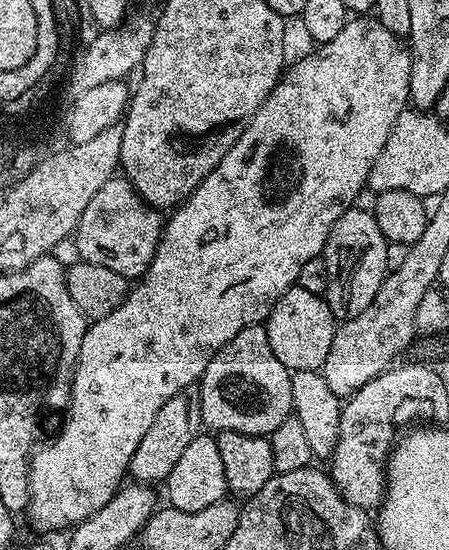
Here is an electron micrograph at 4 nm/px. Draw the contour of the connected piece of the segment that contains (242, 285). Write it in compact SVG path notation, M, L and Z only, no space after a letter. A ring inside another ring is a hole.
M353 16L346 21L343 32L339 32L339 36L335 36L335 40L330 42L322 42L312 51L311 54L307 55L305 59L301 59L298 62L290 65L288 69L282 73L281 81L277 83L276 88L269 93L267 100L263 100L261 107L249 117L248 122L245 123L245 131L239 136L239 140L235 140L235 144L227 152L227 156L223 156L223 160L219 160L219 164L215 169L212 170L206 178L202 180L193 190L193 193L185 199L184 202L180 203L172 211L173 214L168 215L167 221L164 223L161 231L161 242L157 246L155 256L151 260L151 264L145 270L145 273L141 275L139 281L130 289L128 296L123 300L123 304L119 308L115 308L115 312L111 312L111 316L103 316L102 318L96 319L86 329L85 335L83 336L83 344L79 348L79 356L77 357L77 367L73 370L73 387L69 393L69 404L67 407L67 413L64 415L65 427L61 430L61 435L54 440L50 446L45 446L36 451L32 455L31 465L29 468L29 505L27 507L27 515L38 526L41 530L65 530L68 531L74 526L78 526L83 520L87 520L95 512L99 512L99 508L103 508L106 504L117 495L117 491L121 489L123 483L126 481L129 465L131 464L131 456L135 456L135 448L139 448L139 440L143 440L143 436L147 433L147 428L151 428L151 423L155 421L155 416L159 413L159 408L163 407L163 404L171 400L176 393L180 390L187 388L188 386L194 385L200 379L201 373L207 368L209 361L214 358L229 341L232 340L235 335L239 332L243 332L243 328L248 326L255 326L264 323L268 319L271 308L274 304L282 298L289 289L295 285L297 277L299 276L299 268L303 268L303 264L307 264L307 260L318 257L325 249L325 241L327 236L331 232L331 228L335 224L335 220L339 220L339 216L343 216L343 212L350 209L354 205L353 202L361 194L361 189L366 189L369 173L373 167L373 162L379 160L379 152L383 152L383 144L387 144L387 136L391 136L391 128L395 124L395 120L398 116L407 108L409 102L409 77L411 76L411 60L409 59L409 47L398 35L387 32L387 28L383 28L383 24L377 21L376 17L373 16Z

